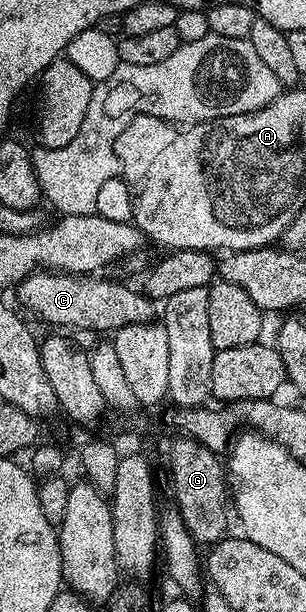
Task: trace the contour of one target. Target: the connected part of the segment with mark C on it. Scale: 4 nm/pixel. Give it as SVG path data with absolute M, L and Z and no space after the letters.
M37 271L18 286L20 301L48 325L73 325L76 329L93 329L96 333L115 331L127 325L147 325L158 309L151 297L139 288L131 289L120 281L107 281L104 275Z

